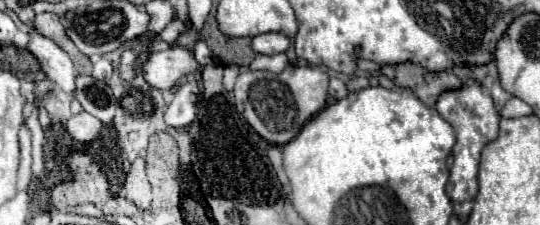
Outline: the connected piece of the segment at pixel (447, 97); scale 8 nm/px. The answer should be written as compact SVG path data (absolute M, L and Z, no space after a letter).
M469 78L459 90L445 90L439 96L435 108L447 122L453 122L453 128L457 130L457 142L453 146L453 164L449 170L447 194L453 202L475 198L479 190L479 182L477 182L479 152L483 150L487 142L497 138L497 130L499 130L499 112L495 110L495 102L487 92L483 92L481 84L475 78Z

